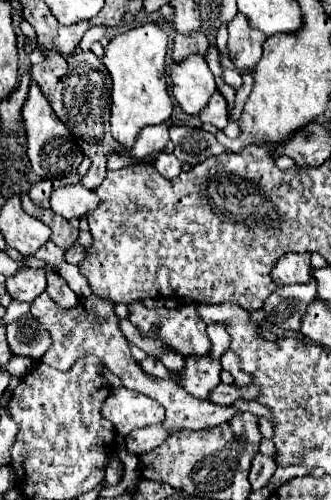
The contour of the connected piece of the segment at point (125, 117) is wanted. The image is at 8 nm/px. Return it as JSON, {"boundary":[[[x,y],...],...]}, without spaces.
{"boundary":[[[143,24],[123,34],[117,34],[105,46],[105,54],[101,60],[113,80],[111,132],[125,146],[133,146],[135,136],[139,134],[141,128],[149,124],[167,122],[173,112],[173,102],[167,94],[167,82],[165,82],[167,44],[169,38],[159,24]]]}

